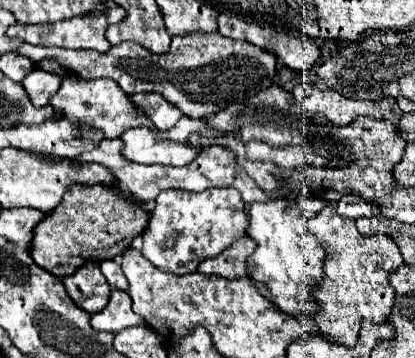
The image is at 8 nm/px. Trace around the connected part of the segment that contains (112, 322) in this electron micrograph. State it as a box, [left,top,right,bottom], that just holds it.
[91,290,143,332]

